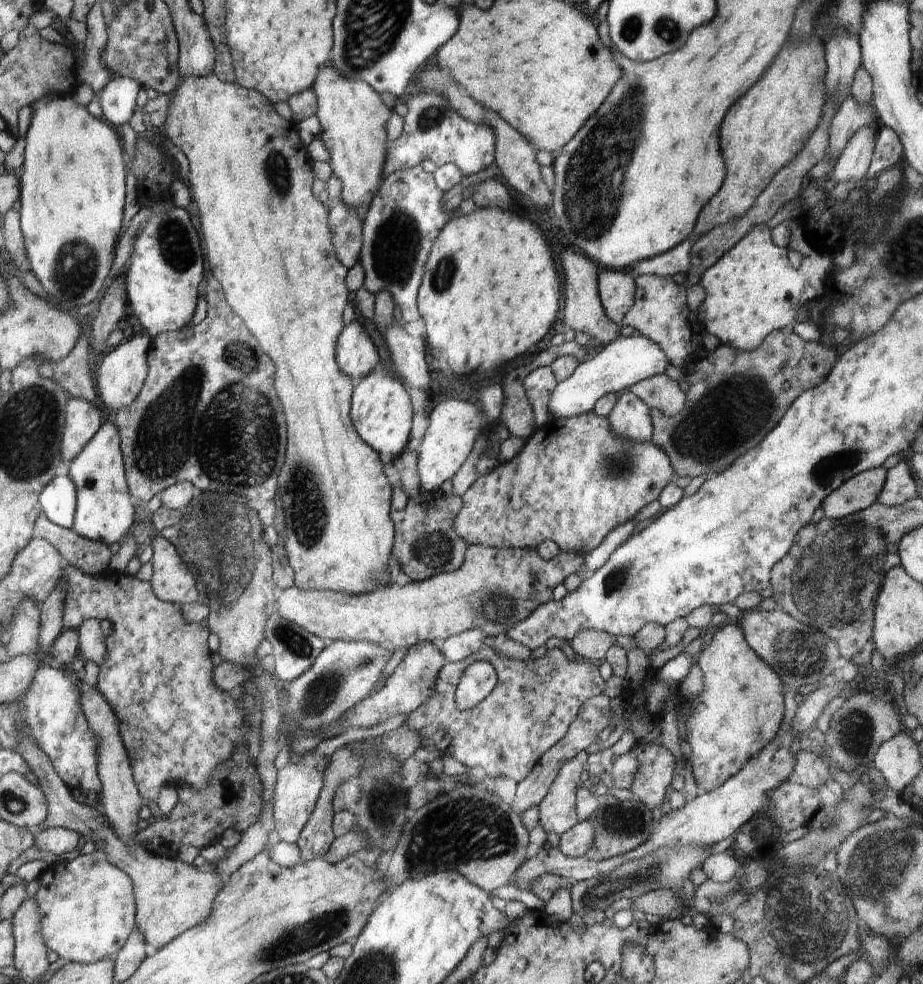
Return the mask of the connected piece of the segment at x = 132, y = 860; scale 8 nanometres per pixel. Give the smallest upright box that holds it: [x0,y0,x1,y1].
[18,739,222,949]

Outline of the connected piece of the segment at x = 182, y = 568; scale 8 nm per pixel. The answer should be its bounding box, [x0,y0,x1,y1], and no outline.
[151,533,198,604]

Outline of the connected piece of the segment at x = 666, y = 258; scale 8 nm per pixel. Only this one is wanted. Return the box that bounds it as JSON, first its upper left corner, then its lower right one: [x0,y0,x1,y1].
[632,239,691,277]

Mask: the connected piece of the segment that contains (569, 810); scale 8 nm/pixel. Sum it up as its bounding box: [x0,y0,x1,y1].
[539,754,588,834]

